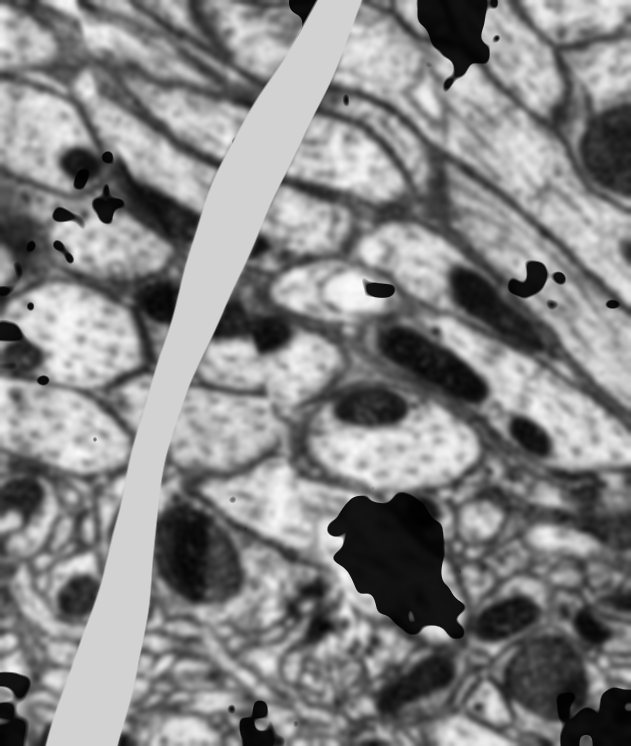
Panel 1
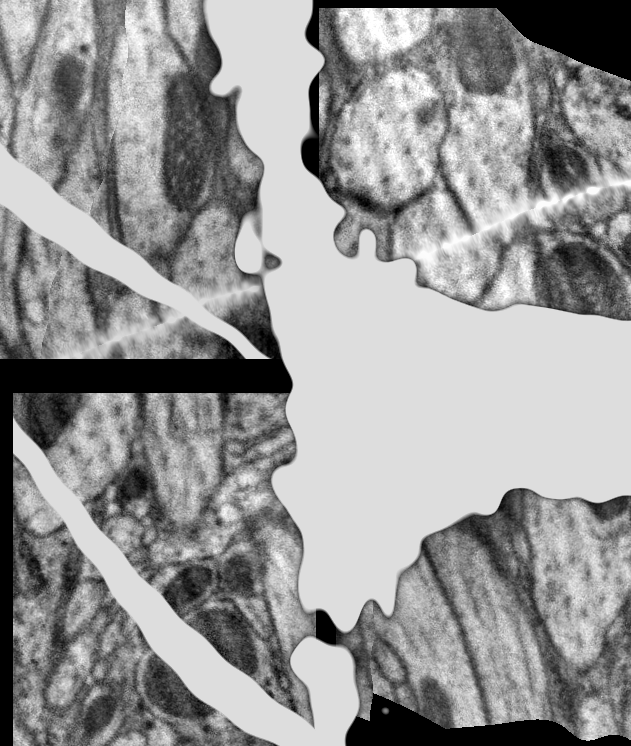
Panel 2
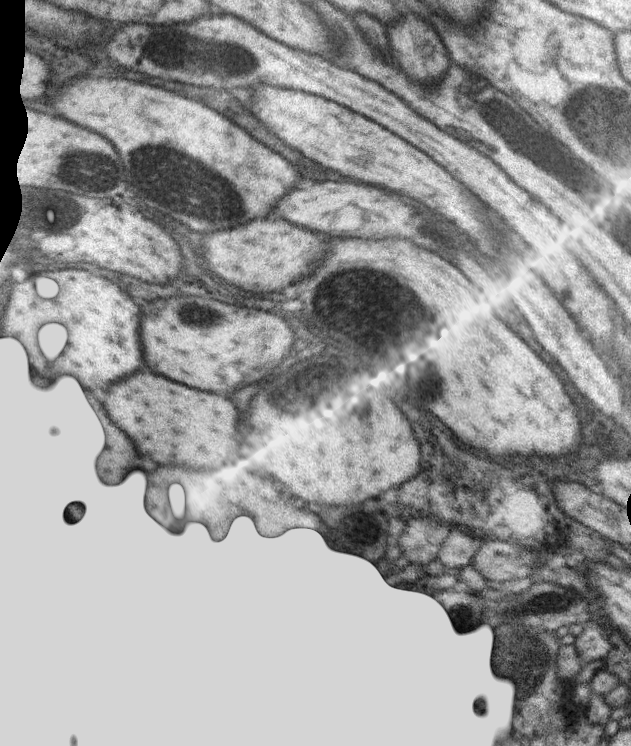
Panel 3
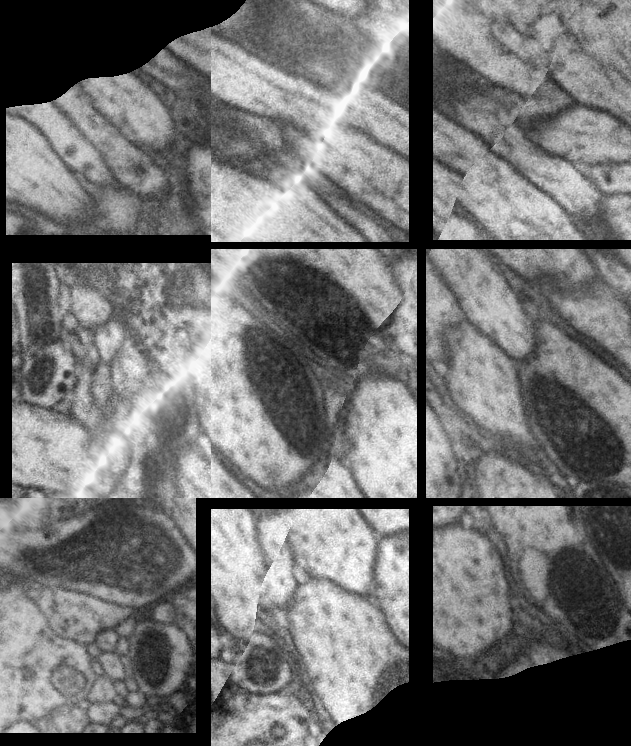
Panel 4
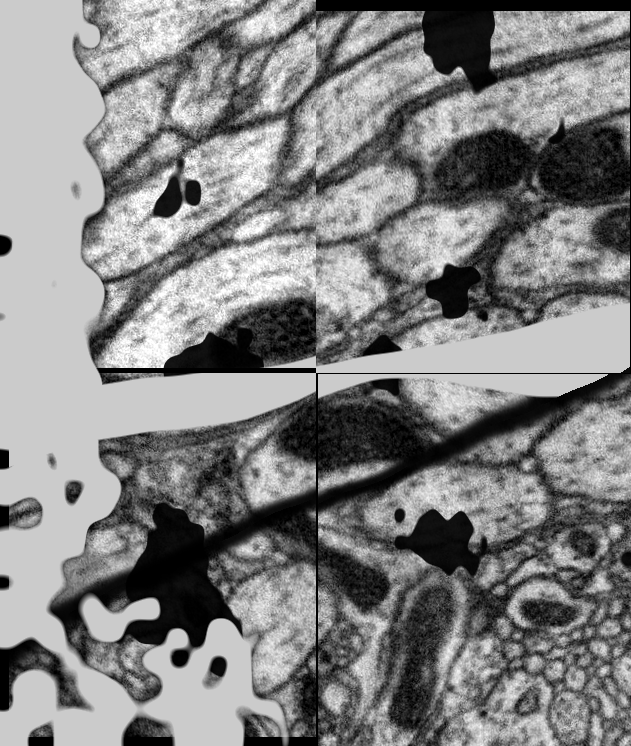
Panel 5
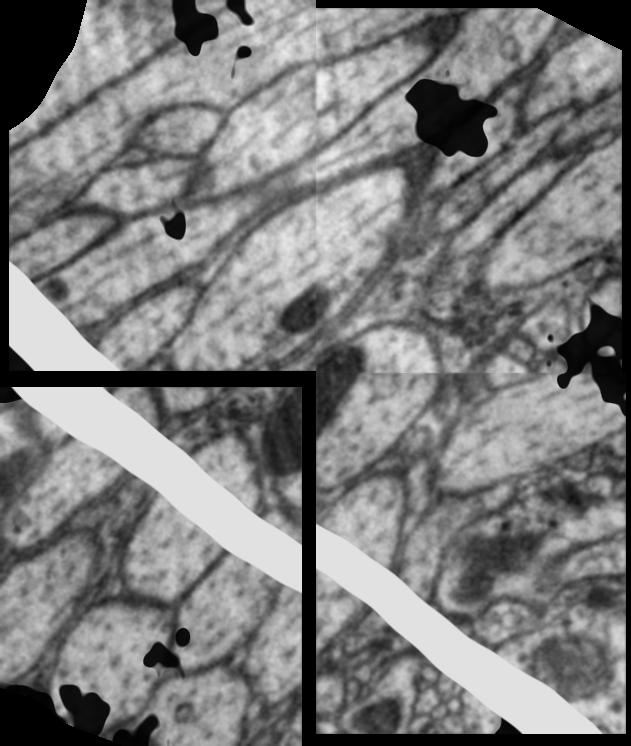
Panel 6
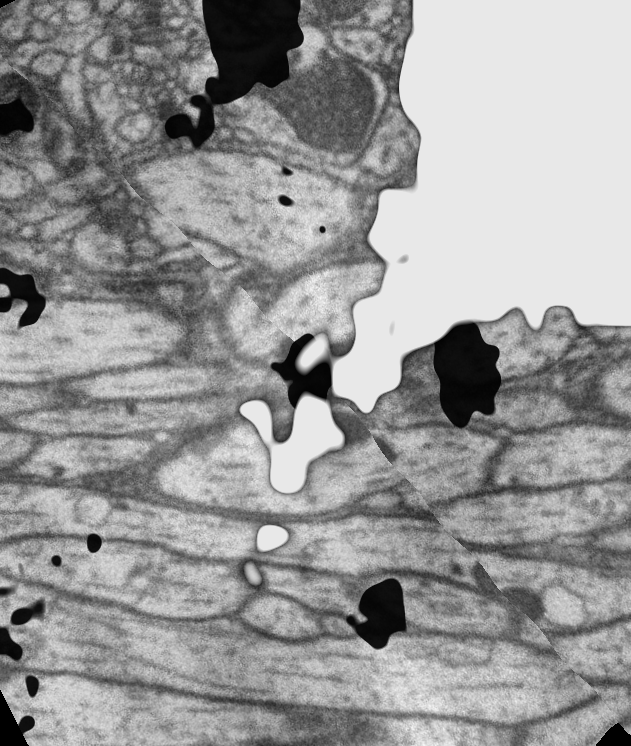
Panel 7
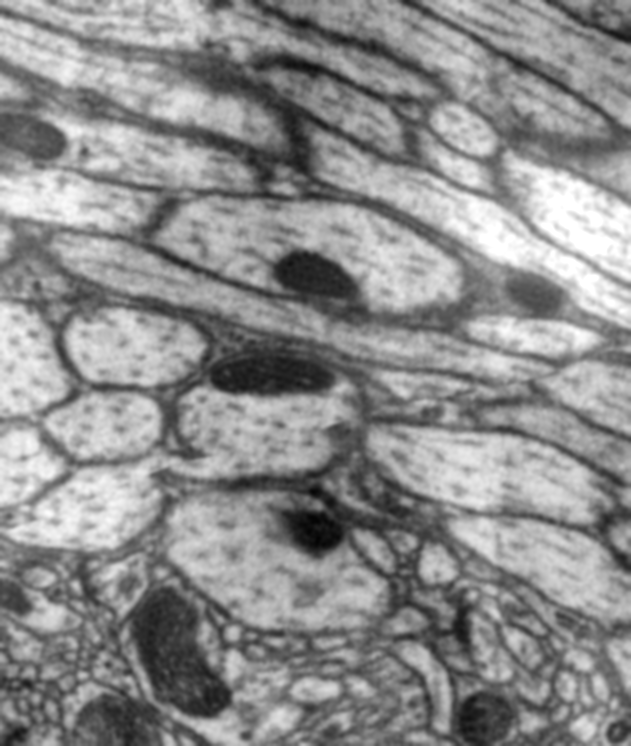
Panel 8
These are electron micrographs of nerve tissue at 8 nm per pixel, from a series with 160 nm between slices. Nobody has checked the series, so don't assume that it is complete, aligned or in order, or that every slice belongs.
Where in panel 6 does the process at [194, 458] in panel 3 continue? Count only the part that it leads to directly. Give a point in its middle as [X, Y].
[222, 613]

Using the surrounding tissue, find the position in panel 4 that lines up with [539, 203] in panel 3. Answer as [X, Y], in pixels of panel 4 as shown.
[388, 107]

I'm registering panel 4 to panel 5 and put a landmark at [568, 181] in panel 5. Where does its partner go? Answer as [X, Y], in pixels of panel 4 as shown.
[612, 527]

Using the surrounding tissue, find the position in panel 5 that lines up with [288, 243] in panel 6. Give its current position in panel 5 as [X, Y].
[238, 271]

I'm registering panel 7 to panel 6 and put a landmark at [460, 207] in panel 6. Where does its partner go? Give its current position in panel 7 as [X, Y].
[97, 414]

